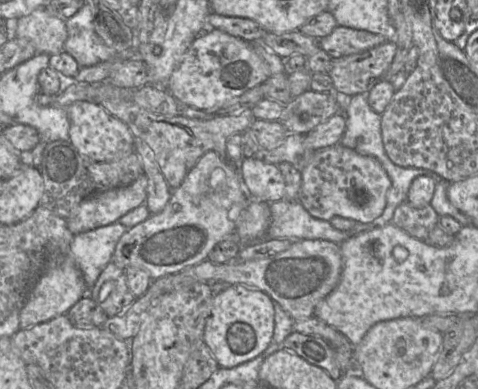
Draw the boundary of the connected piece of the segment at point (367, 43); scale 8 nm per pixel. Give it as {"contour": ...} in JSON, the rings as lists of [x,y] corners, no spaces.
{"contour":[[[337,26],[329,35],[319,38],[320,48],[332,58],[361,53],[387,41],[381,34],[345,26]]]}

